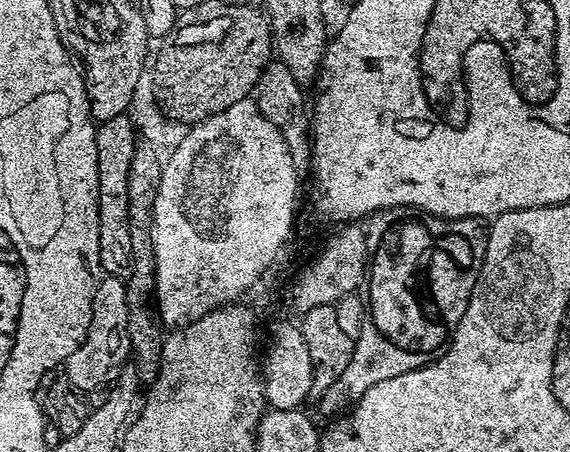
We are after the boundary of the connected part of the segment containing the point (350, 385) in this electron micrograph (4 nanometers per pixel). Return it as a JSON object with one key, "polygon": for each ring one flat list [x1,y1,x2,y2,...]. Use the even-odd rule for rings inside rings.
{"polygon":[[368,324,363,328,358,337,354,338,354,342,353,359,349,359,345,371,341,371,341,375,337,375,337,379,333,379,333,383,329,383,325,392,318,394,319,413,321,416,327,417,326,419,346,413,361,399,361,395,365,395,365,391,369,391,369,387,373,387,373,383,393,379,393,375,405,375,405,371,413,371,431,365,436,359,436,357,423,357,423,355,413,357,411,353,403,353,403,351,389,351,385,337,381,335,381,331,377,331,377,327,373,324]]}

